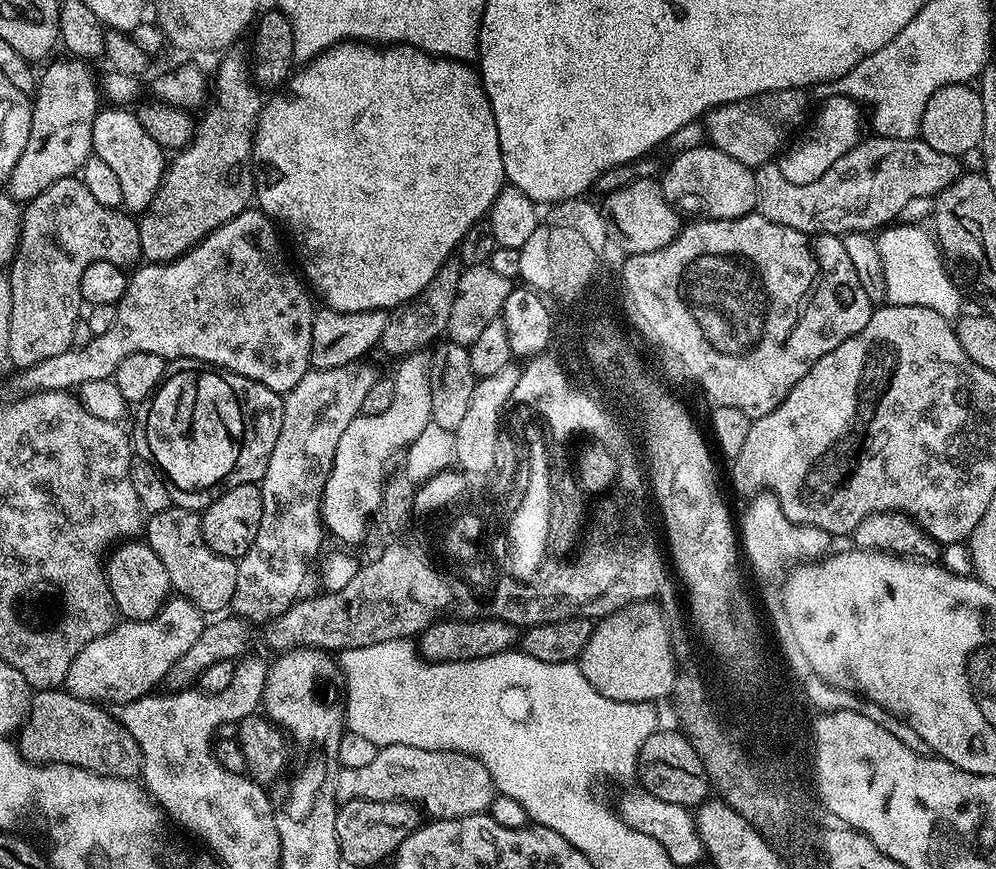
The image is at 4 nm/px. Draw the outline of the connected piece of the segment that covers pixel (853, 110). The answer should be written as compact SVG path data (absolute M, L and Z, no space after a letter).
M829 95L817 120L814 130L803 140L791 143L777 157L776 163L786 182L795 185L806 185L817 181L842 156L848 153L862 138L862 114L858 103L848 96Z

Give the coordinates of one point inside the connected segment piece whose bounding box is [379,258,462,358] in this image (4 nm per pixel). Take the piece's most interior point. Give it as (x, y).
(409, 326)

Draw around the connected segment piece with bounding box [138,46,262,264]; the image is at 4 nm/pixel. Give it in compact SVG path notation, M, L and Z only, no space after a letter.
M233 46L223 53L219 57L220 65L216 68L216 104L217 108L212 108L204 117L199 117L196 125L196 134L192 137L192 140L188 143L186 148L181 148L179 152L175 153L171 157L170 163L167 165L164 178L160 181L158 190L154 194L152 204L148 207L148 211L143 213L139 217L138 223L140 226L140 254L145 261L153 264L167 264L173 260L177 260L184 253L193 248L195 244L199 244L200 241L207 238L208 235L214 231L218 225L230 222L238 214L242 214L247 210L254 200L254 193L256 190L256 178L254 175L254 165L252 162L252 134L256 126L256 121L260 115L260 109L262 107L262 95L261 89L254 83L252 74L250 71L250 60L244 52L240 49L240 46Z

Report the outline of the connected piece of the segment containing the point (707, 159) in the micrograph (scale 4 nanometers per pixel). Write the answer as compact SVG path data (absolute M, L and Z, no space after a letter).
M701 146L685 153L678 153L671 157L672 165L664 172L662 187L664 196L681 213L697 212L695 215L710 220L733 220L739 216L746 216L756 208L756 193L754 180L750 169L742 162L736 162L729 154L711 146Z

